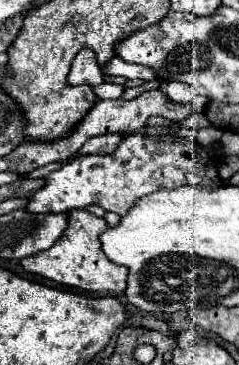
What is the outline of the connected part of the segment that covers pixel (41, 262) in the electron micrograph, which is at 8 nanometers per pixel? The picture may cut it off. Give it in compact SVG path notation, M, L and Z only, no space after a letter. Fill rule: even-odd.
M71 210L67 212L67 230L63 236L45 252L39 252L35 256L23 258L21 266L31 272L45 276L49 280L55 280L59 284L79 288L83 292L91 294L123 294L127 286L127 268L113 264L99 246L99 234L107 228L107 222L103 218L97 218L89 214L87 210Z

